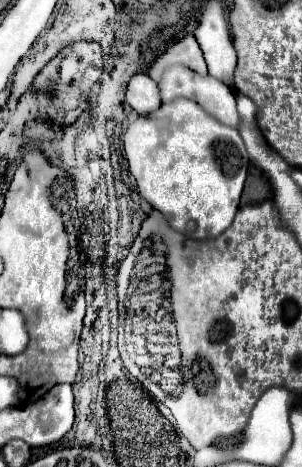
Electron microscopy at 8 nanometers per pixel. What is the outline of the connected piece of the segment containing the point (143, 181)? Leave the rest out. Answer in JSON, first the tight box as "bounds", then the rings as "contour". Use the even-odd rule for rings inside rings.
{"bounds":[125,100,249,240],"contour":[[[175,100],[159,108],[151,116],[139,116],[125,132],[125,154],[129,162],[129,172],[137,180],[137,190],[155,210],[159,210],[171,228],[193,240],[207,240],[219,236],[227,230],[239,208],[239,198],[243,192],[249,156],[245,144],[237,130],[215,122],[191,100]]]}

